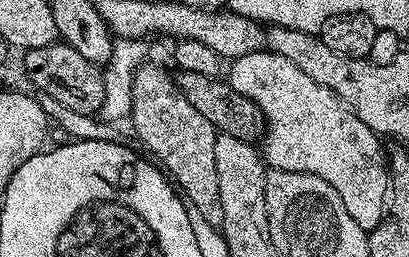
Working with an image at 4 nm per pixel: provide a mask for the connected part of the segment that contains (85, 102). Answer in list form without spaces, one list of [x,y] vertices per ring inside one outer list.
[[[62,43],[26,50],[22,57],[23,69],[38,92],[53,95],[53,99],[69,107],[69,111],[81,111],[81,115],[98,114],[101,103],[105,103],[105,79],[100,66],[89,63],[89,59],[73,51],[73,47]]]

